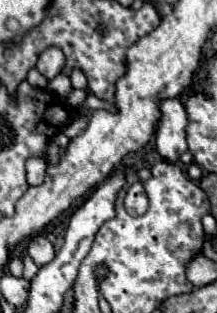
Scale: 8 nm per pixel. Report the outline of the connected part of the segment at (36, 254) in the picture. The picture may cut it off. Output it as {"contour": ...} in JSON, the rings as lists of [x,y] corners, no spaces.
{"contour":[[[37,235],[37,237],[33,237],[33,239],[29,241],[27,255],[35,261],[37,267],[43,267],[43,265],[47,265],[49,261],[53,261],[53,257],[55,257],[55,249],[53,249],[53,245],[51,245],[45,237]]]}

